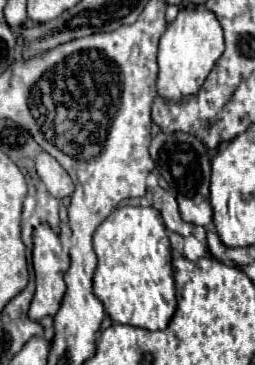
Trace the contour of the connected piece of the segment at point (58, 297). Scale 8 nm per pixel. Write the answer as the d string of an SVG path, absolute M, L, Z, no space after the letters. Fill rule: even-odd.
M40 223L40 227L34 227L32 239L34 239L34 247L32 247L32 267L34 267L34 275L36 275L36 293L34 293L34 299L30 303L28 315L34 321L40 321L46 315L54 317L58 313L58 309L60 309L62 297L66 293L64 273L70 267L70 257L64 255L58 235L46 223Z

